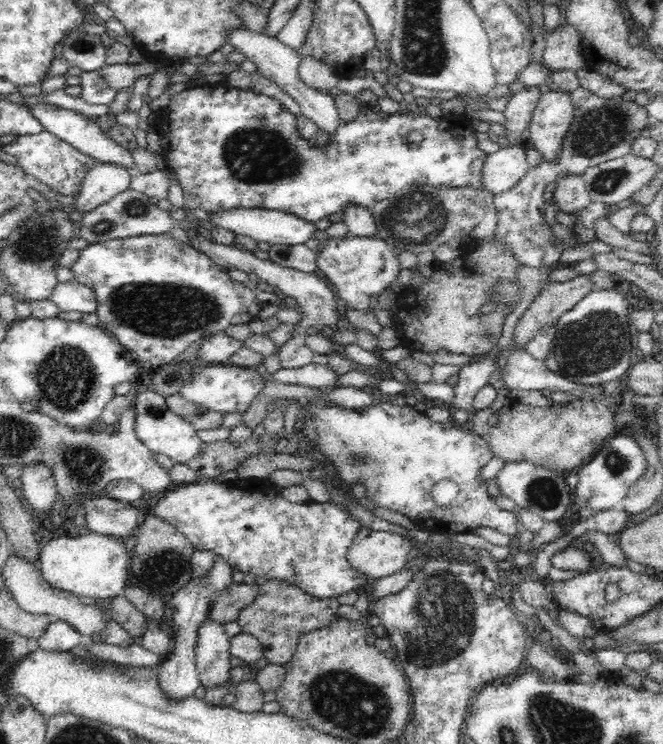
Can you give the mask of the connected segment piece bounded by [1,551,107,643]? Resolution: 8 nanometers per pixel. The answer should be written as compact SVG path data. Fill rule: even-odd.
M13 551L10 552L8 560L4 562L1 574L5 589L14 596L21 610L36 615L49 616L50 622L64 621L72 625L83 636L85 643L90 642L92 635L101 635L105 629L107 618L100 607L86 606L79 601L78 596L51 587L46 579L42 578L38 565L17 557Z

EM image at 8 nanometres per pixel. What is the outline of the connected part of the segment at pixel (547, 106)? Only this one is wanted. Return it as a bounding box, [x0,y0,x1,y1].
[528,89,574,161]

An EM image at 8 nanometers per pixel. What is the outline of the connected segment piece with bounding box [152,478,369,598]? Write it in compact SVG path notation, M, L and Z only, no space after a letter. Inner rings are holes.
M237 478L222 483L198 480L176 484L166 490L164 497L152 508L152 513L174 525L195 550L208 549L244 575L288 581L315 598L335 598L345 592L361 590L369 579L348 563L348 548L361 528L359 519L329 501L291 503L282 497L279 487L272 480Z

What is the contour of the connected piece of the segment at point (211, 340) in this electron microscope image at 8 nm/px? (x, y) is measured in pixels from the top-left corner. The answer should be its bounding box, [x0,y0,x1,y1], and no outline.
[197,332,243,364]

